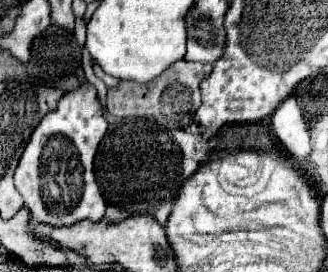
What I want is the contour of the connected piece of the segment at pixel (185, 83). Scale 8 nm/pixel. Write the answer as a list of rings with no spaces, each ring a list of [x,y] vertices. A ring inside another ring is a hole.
[[[178,60],[170,64],[156,80],[152,80],[148,86],[140,82],[120,80],[116,88],[108,88],[106,94],[106,110],[112,116],[118,118],[154,118],[158,124],[166,126],[168,130],[184,128],[192,122],[198,106],[200,106],[200,88],[198,84],[208,78],[212,72],[212,64],[198,64],[198,62],[186,62]]]

